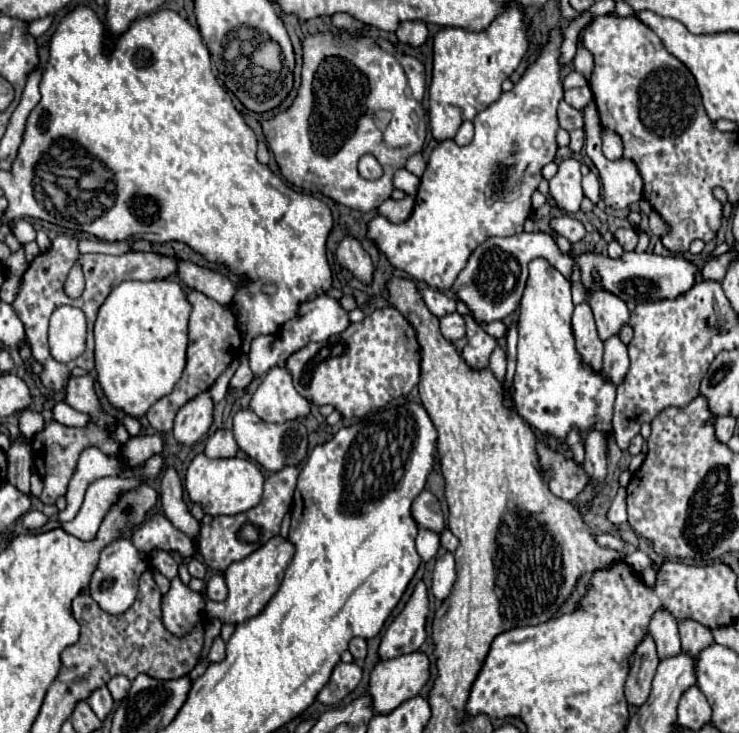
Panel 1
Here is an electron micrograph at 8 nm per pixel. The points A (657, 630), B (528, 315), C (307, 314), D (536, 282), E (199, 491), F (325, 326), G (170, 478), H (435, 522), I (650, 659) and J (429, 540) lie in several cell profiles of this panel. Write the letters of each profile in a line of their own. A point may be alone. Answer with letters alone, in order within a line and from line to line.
A
B D
C F
E
G
H
I
J

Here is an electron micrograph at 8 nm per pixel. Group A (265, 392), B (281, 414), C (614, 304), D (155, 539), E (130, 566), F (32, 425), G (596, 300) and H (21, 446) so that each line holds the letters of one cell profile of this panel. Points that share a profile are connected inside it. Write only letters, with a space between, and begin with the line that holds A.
A B
C G
D
E
F
H

